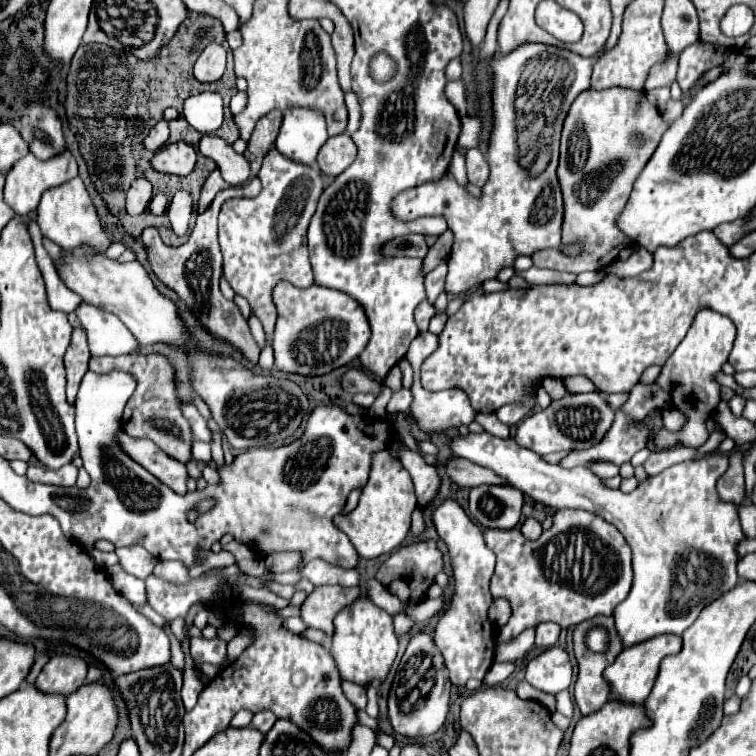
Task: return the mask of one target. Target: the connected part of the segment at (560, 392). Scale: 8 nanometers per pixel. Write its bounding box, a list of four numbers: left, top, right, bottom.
[542,378,572,400]

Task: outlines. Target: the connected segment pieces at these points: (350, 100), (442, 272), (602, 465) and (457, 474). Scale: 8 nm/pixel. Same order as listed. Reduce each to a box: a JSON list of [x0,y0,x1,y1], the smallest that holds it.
[[346,92,360,134],[424,264,446,304],[588,462,618,480],[446,458,506,488]]

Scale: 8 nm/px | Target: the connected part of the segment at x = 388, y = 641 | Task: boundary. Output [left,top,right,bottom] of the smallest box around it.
[330,594,398,686]

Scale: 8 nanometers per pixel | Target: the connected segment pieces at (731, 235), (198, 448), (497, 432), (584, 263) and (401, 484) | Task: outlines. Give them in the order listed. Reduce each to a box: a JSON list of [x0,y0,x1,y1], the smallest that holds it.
[[712,218,746,246],[192,440,210,462],[474,414,510,438],[532,90,668,274],[334,452,416,560]]

